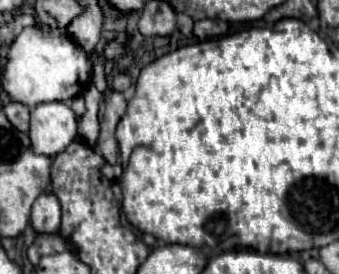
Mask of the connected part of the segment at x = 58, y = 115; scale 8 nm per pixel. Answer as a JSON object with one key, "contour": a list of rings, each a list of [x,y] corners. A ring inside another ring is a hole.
{"contour":[[[64,102],[38,104],[30,112],[32,150],[44,156],[60,154],[76,136],[76,114]]]}

